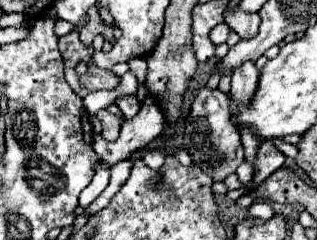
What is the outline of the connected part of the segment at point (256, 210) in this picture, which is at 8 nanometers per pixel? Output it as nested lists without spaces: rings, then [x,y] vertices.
[[[254,202],[254,204],[250,204],[250,206],[248,206],[248,212],[250,212],[250,216],[254,216],[254,218],[264,218],[264,220],[268,220],[268,218],[274,214],[272,206],[266,204],[266,202]]]

